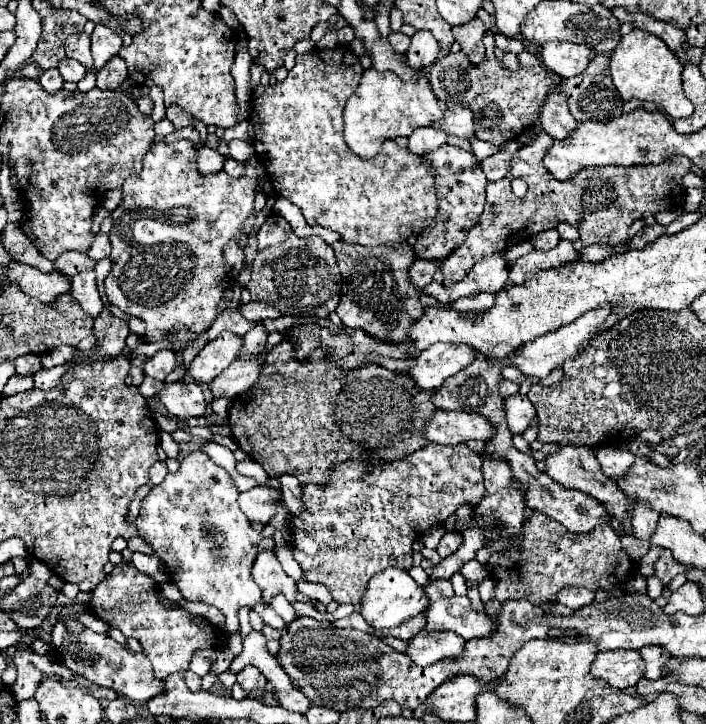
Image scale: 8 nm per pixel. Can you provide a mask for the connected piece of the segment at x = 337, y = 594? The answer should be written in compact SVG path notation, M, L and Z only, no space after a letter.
M458 443L458 445L428 445L428 447L422 447L418 449L414 455L406 457L406 459L400 459L400 461L366 461L366 459L352 459L352 461L344 461L340 465L336 465L334 473L330 475L330 481L326 485L304 485L302 493L304 493L304 505L306 505L306 511L296 517L292 523L290 523L290 531L294 533L294 545L292 545L292 551L294 551L294 559L300 563L302 571L304 571L304 579L310 581L310 583L322 583L330 589L334 601L338 603L360 603L362 595L366 593L366 583L370 581L370 577L374 573L380 573L384 571L386 567L398 567L398 569L410 569L412 567L412 543L430 527L436 527L436 525L442 525L454 511L454 507L460 507L460 503L480 503L480 499L486 495L486 489L484 489L484 479L482 479L482 457L478 453L474 453L472 449L468 449L464 443Z

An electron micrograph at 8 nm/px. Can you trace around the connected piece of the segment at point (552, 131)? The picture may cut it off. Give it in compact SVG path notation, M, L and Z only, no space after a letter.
M560 85L554 87L554 91L548 95L544 107L542 107L542 129L554 137L554 139L566 139L570 131L576 127L576 119L570 115L566 107L566 97L560 93Z

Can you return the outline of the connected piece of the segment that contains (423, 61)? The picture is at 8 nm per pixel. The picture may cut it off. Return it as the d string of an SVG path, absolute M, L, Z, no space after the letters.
M422 29L412 35L412 43L406 51L406 59L412 69L424 69L436 61L438 53L440 53L438 41L430 31Z

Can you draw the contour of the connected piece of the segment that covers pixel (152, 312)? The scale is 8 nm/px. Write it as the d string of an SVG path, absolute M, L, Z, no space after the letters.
M190 141L154 143L146 153L142 173L130 175L124 181L122 203L112 213L112 229L108 233L112 241L112 269L104 281L104 289L114 307L146 323L146 343L168 339L174 325L184 325L194 335L204 333L218 317L218 301L232 285L232 277L226 271L224 247L230 241L236 241L242 249L248 245L242 225L254 211L256 179L246 175L234 179L224 171L200 175L196 157L198 149Z

